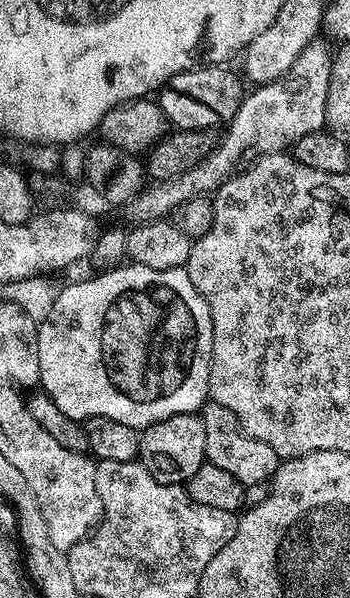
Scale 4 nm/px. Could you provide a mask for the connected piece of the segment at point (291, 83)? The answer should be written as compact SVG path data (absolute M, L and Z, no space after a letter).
M316 39L307 45L305 51L301 51L299 61L293 63L291 72L287 76L278 77L267 85L260 85L253 89L253 93L248 92L244 96L241 107L237 107L237 115L233 115L233 119L226 122L227 134L216 140L215 148L209 151L209 155L205 155L205 159L201 159L201 163L197 163L197 167L189 167L189 171L185 171L185 175L177 175L173 179L144 184L143 190L129 202L129 210L131 209L132 215L136 217L134 220L142 223L170 218L179 210L181 203L197 201L214 194L215 190L222 187L228 179L234 177L239 170L246 169L258 157L290 150L297 143L297 139L310 133L320 132L327 123L325 101L329 99L329 77L333 56L332 50L330 48L327 50L321 42L322 40Z

